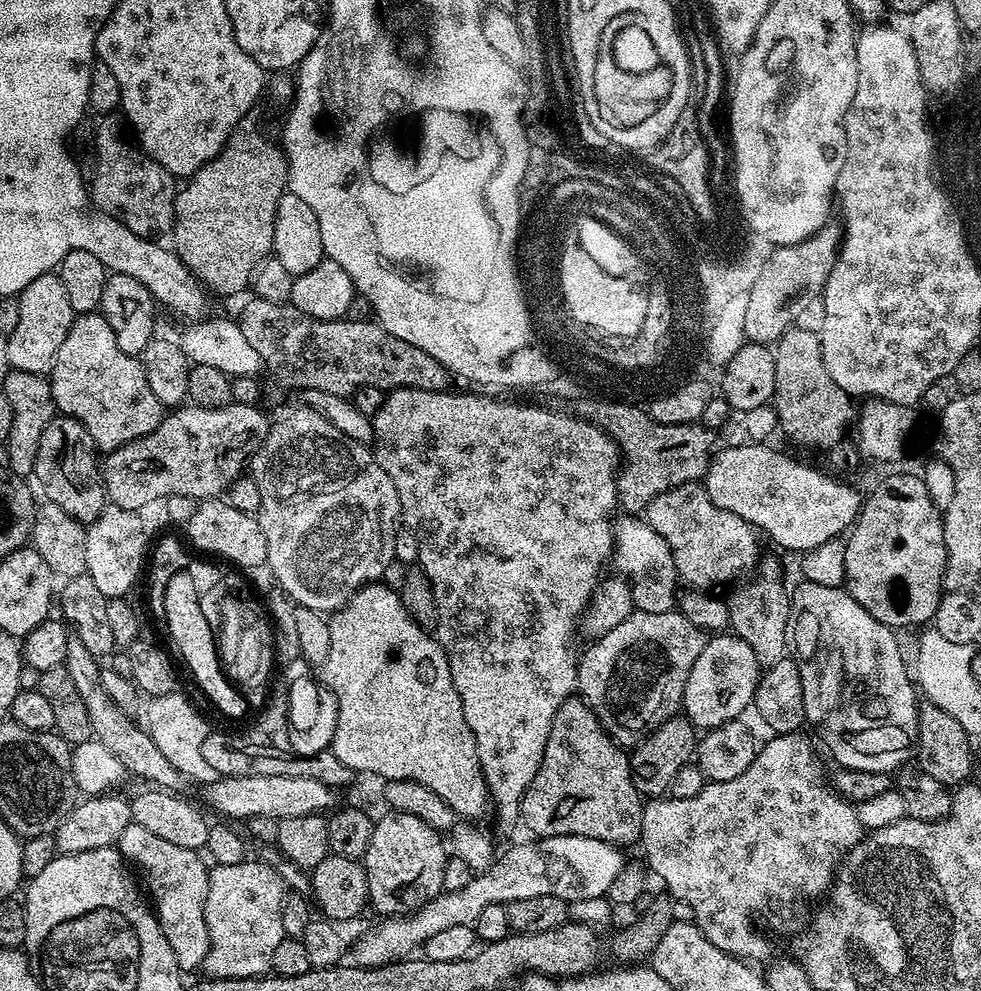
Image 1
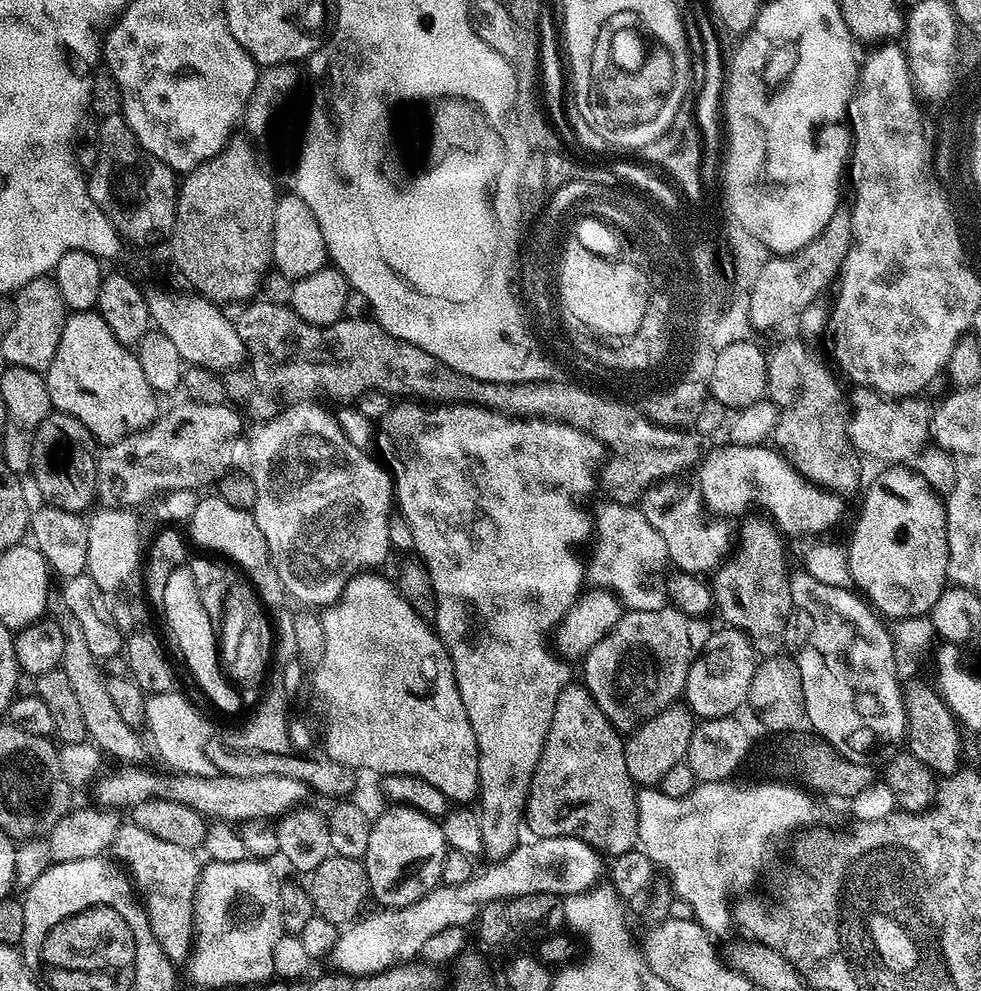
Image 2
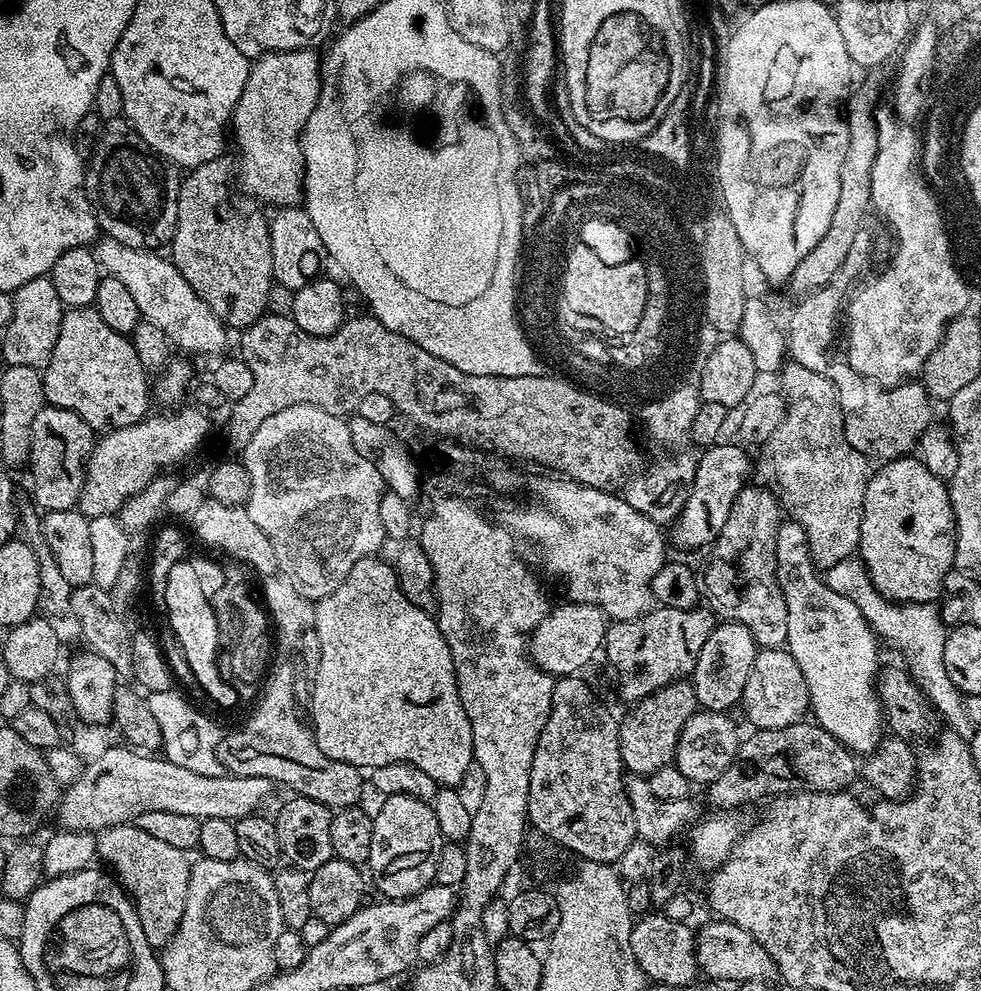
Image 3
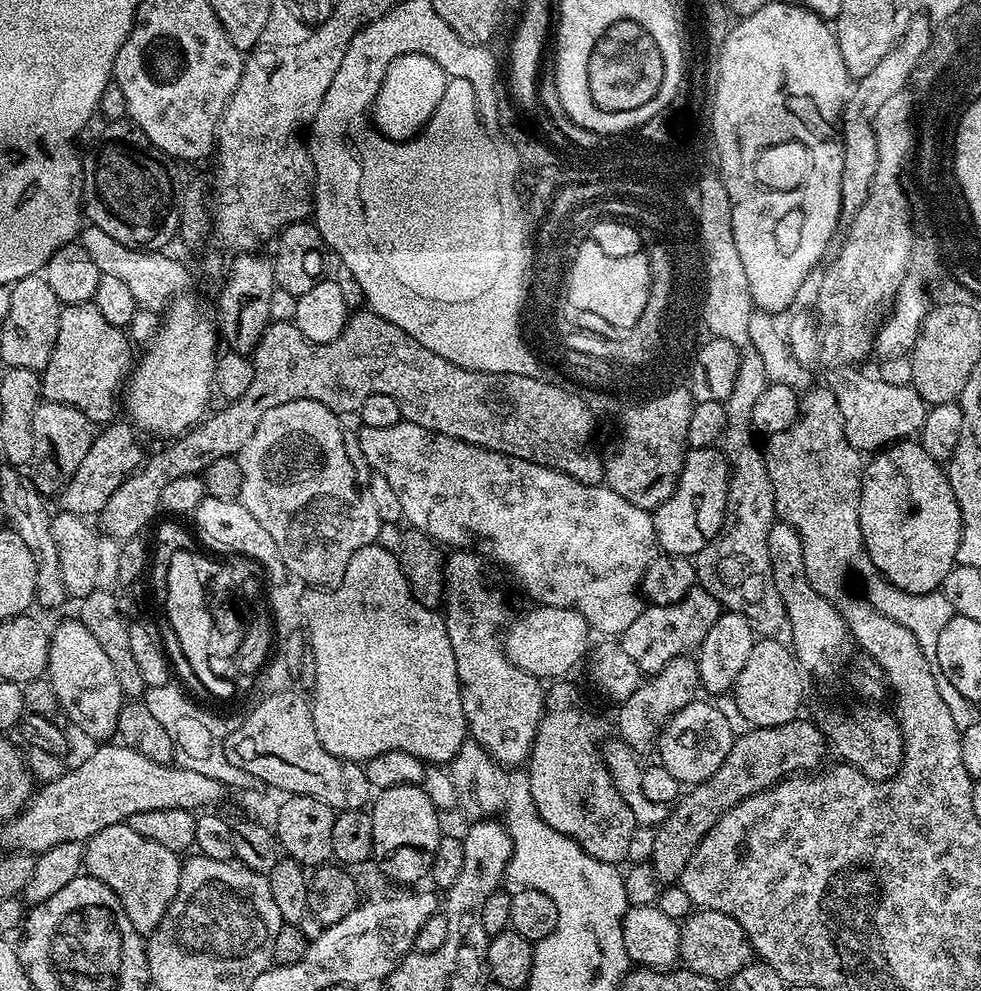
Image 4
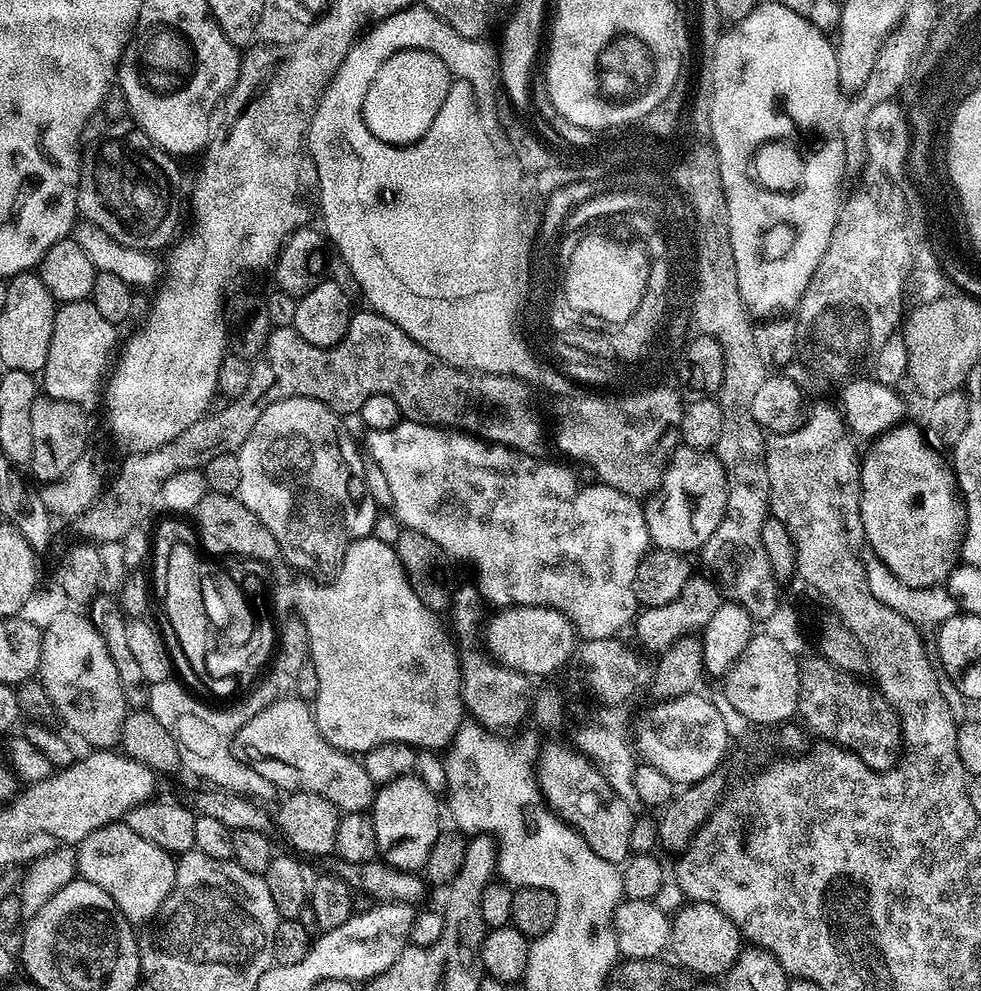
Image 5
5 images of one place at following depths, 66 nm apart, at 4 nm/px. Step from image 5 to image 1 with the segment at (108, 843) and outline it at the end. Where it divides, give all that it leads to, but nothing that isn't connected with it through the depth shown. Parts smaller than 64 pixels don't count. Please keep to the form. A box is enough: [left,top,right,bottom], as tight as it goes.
[118,823,210,974]

